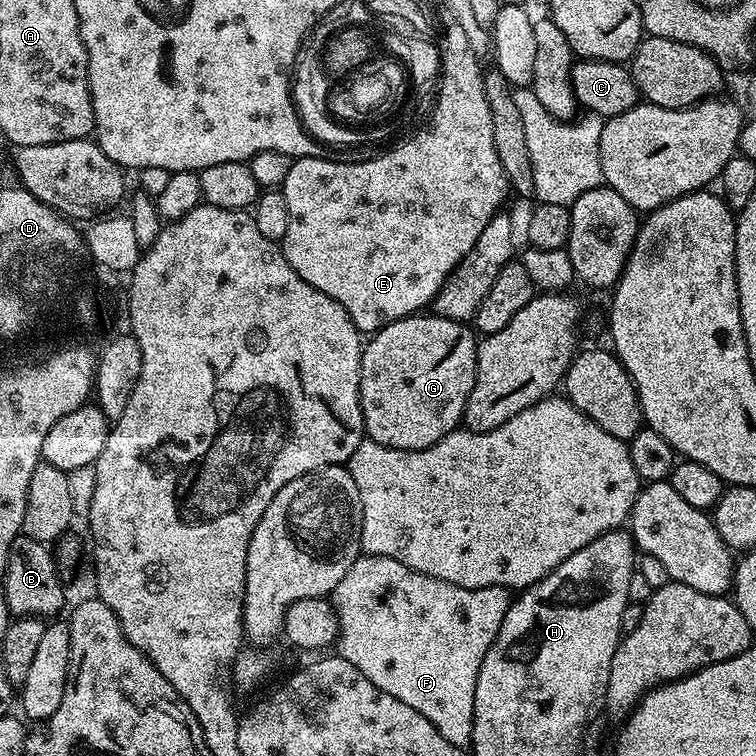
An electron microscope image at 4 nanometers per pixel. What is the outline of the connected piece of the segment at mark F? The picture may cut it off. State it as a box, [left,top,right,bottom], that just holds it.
[330,554,512,749]

